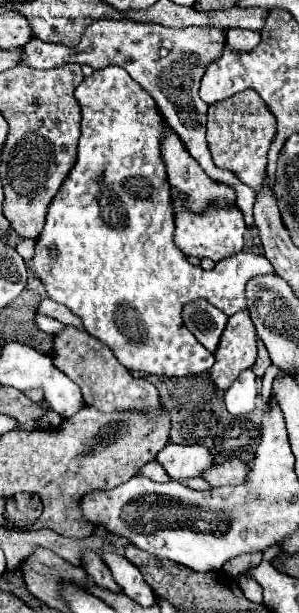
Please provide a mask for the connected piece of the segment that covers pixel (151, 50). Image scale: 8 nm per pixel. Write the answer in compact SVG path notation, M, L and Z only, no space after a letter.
M94 21L82 41L74 47L62 47L54 43L44 43L40 39L32 39L26 45L26 59L22 59L22 65L36 67L36 69L52 69L62 67L66 63L80 63L90 65L94 71L100 71L110 65L118 65L128 71L128 75L140 83L154 99L164 115L168 127L180 137L186 151L196 159L196 163L214 179L230 183L230 187L238 189L236 207L240 207L244 215L246 227L252 231L252 245L260 247L260 235L258 227L254 225L252 207L256 201L254 191L250 191L244 183L238 183L230 171L218 171L212 163L210 149L206 143L206 111L208 105L200 99L198 87L200 79L206 71L206 63L218 59L222 55L222 47L226 41L226 31L218 31L212 27L200 29L200 27L186 27L186 29L166 29L158 27L156 23L134 23L134 21Z

